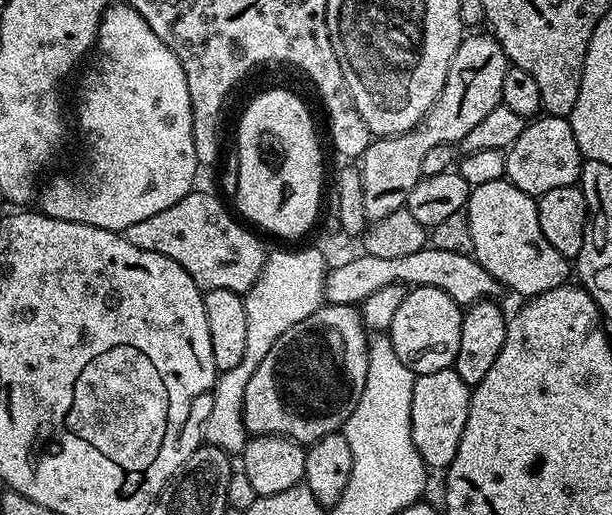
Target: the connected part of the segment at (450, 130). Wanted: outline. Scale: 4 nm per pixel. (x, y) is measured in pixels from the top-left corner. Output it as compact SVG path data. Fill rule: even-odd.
M479 32L476 36L464 35L462 42L457 46L457 54L453 54L449 62L449 74L445 78L441 94L435 99L435 105L423 115L421 122L417 122L417 126L396 136L372 139L371 145L358 157L357 167L361 174L361 191L365 194L365 214L368 221L383 220L389 214L393 214L393 210L406 205L409 190L413 190L413 186L417 186L417 182L424 175L421 161L425 159L425 150L442 144L458 145L459 140L465 138L465 134L469 134L469 130L473 130L473 126L477 126L477 122L481 122L481 118L485 118L485 114L489 114L489 110L493 110L501 102L501 81L505 78L509 61L494 35L484 32Z

